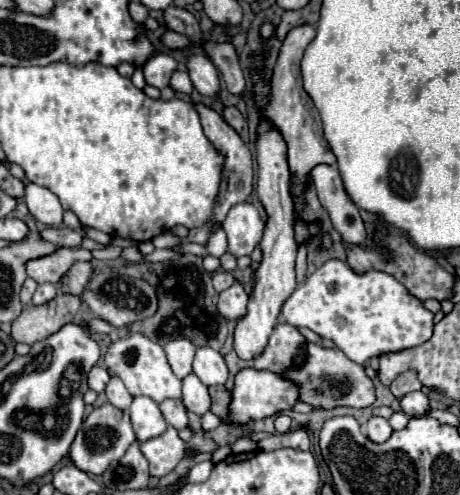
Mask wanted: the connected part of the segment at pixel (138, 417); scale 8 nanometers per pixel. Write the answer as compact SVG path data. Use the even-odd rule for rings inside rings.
M134 397L130 405L130 419L138 441L148 441L152 437L158 437L166 431L164 415L160 413L160 407L150 397Z

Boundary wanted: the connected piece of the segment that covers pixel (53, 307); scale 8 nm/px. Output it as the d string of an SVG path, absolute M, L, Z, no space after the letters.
M58 293L44 305L26 305L22 315L12 323L12 339L16 343L36 343L56 333L62 325L74 321L82 301L76 295Z

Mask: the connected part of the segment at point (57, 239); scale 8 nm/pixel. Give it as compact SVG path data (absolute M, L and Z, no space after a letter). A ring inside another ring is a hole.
M44 227L40 229L40 237L44 237L44 241L52 241L52 245L78 247L82 241L82 231L70 227Z

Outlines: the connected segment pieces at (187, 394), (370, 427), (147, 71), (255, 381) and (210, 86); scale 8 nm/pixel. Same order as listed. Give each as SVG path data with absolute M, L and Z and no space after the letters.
M188 375L182 381L182 401L186 409L196 415L204 415L206 411L210 411L210 405L212 405L208 387L196 375Z
M370 417L368 425L366 425L366 435L370 441L374 443L384 443L392 433L390 423L384 417Z
M164 53L150 57L150 59L146 61L146 65L142 67L146 85L158 87L158 89L168 87L168 81L170 81L170 77L172 77L172 73L174 73L176 69L180 69L180 65L176 63L176 59L170 57L170 55L164 55Z
M242 369L236 375L236 383L232 389L232 403L230 403L230 415L226 421L232 423L246 423L250 419L264 419L270 415L284 413L294 407L294 403L300 399L300 389L292 385L292 381L284 381L280 373L268 373L258 369Z
M194 55L188 61L188 75L194 83L194 87L202 93L202 95L214 95L220 89L220 81L218 81L218 71L212 65L210 59L202 57L202 55Z

